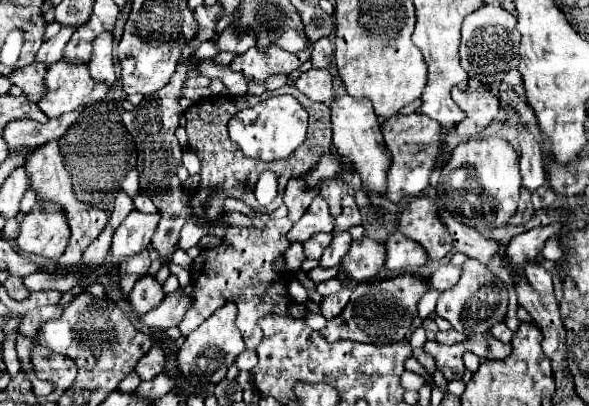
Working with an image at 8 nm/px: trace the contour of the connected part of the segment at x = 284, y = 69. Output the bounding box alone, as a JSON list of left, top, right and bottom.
[230,39,314,81]

